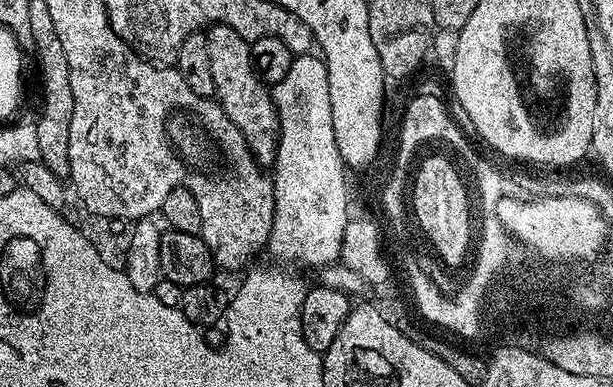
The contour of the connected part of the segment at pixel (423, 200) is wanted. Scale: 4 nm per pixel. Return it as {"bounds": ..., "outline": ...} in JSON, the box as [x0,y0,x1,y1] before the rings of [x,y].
{"bounds":[411,152,473,267],"outline":[[[433,152],[418,161],[412,175],[411,208],[416,227],[421,228],[435,256],[446,266],[461,267],[468,261],[473,244],[471,206],[462,171],[441,152]]]}

